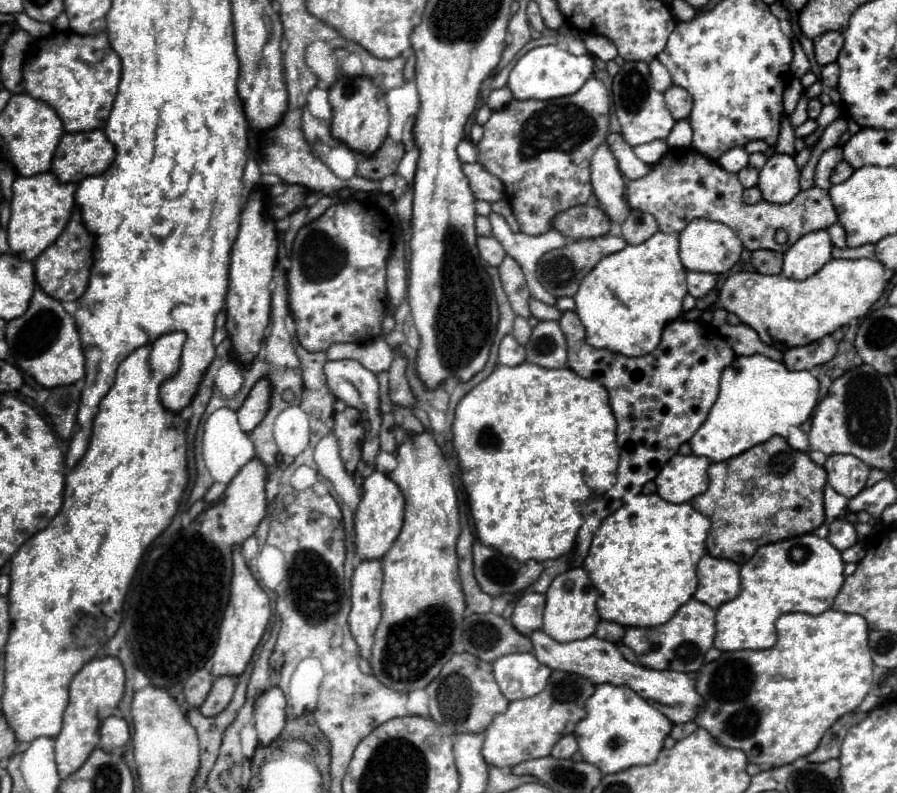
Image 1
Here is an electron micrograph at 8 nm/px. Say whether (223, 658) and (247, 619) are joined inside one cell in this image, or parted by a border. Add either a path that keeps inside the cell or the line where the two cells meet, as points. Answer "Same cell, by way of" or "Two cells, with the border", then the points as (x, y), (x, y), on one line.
Same cell, by way of (236, 638)

